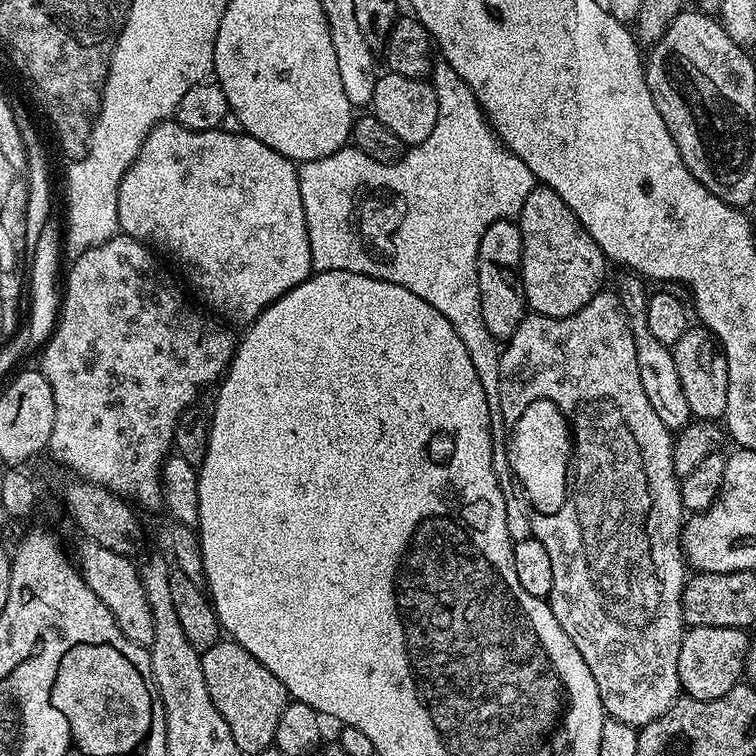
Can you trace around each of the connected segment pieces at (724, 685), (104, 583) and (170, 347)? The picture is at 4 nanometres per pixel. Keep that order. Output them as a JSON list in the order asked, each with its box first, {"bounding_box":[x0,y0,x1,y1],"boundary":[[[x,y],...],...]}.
[{"bounding_box":[678,627,749,700],"boundary":[[[689,627],[682,638],[682,650],[678,650],[678,678],[683,695],[696,700],[713,700],[722,698],[722,694],[741,683],[745,675],[749,639],[749,633],[743,628]]]},{"bounding_box":[78,542,154,646],"boundary":[[[84,542],[80,548],[78,567],[80,576],[102,598],[106,610],[114,614],[114,622],[130,638],[130,642],[151,646],[154,642],[154,618],[150,614],[150,602],[146,602],[146,590],[140,581],[139,567],[122,554],[114,554],[114,550],[106,550],[106,546],[98,546]]]},{"bounding_box":[39,234,237,508],"boundary":[[[117,234],[111,236],[106,242],[88,248],[79,253],[72,264],[62,284],[62,303],[59,305],[59,317],[56,321],[55,331],[43,345],[40,356],[39,371],[43,372],[46,382],[50,382],[50,390],[54,394],[54,430],[50,430],[47,455],[52,455],[60,464],[69,468],[73,477],[88,480],[91,484],[103,484],[111,492],[121,498],[127,498],[133,505],[144,508],[164,508],[164,491],[160,485],[160,471],[164,461],[173,451],[174,430],[176,420],[182,418],[187,408],[193,407],[203,388],[208,388],[217,383],[228,371],[228,364],[236,353],[237,337],[232,337],[233,329],[225,326],[219,319],[211,315],[203,316],[190,301],[184,297],[182,289],[176,285],[176,280],[160,265],[161,257],[147,244],[140,243],[132,236]]]}]

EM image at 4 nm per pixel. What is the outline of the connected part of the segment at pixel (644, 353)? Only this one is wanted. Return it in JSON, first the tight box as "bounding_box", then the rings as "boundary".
{"bounding_box":[618,274,693,434],"boundary":[[[624,274],[618,287],[618,295],[628,315],[628,321],[634,334],[634,342],[638,350],[638,376],[642,378],[642,388],[646,390],[646,398],[650,398],[650,406],[654,406],[654,414],[662,418],[662,426],[675,434],[687,427],[693,419],[690,402],[686,402],[686,394],[682,394],[682,378],[678,378],[678,366],[673,349],[667,344],[658,342],[654,334],[646,326],[646,306],[649,293],[644,292],[645,281],[635,274]]]}

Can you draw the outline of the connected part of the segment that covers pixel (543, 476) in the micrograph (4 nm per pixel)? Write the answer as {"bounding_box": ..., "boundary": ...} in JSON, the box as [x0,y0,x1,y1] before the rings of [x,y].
{"bounding_box":[510,399,572,516],"boundary":[[[539,399],[530,403],[516,425],[513,425],[510,440],[513,475],[531,509],[544,516],[557,513],[567,496],[570,484],[568,481],[570,442],[572,443],[570,425],[549,399]]]}

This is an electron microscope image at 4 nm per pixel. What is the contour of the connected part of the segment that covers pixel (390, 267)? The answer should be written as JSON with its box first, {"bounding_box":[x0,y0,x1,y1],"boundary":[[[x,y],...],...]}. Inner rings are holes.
{"bounding_box":[299,62,538,404],"boundary":[[[443,62],[433,63],[430,83],[434,94],[438,94],[438,122],[434,126],[434,130],[430,130],[430,138],[426,138],[426,142],[421,144],[411,145],[399,157],[401,160],[397,164],[383,164],[380,161],[383,159],[377,158],[373,153],[363,152],[361,148],[355,146],[345,146],[339,148],[334,154],[326,154],[326,158],[306,160],[299,165],[302,210],[306,210],[306,230],[310,238],[312,266],[316,272],[346,270],[347,272],[373,276],[386,282],[394,282],[398,286],[406,286],[406,290],[410,290],[410,294],[418,294],[418,298],[422,298],[422,302],[430,302],[430,306],[434,306],[434,310],[438,310],[438,314],[446,317],[450,326],[454,326],[454,330],[458,330],[458,338],[462,338],[462,342],[468,347],[470,362],[474,362],[474,370],[478,373],[478,382],[482,382],[489,403],[494,404],[498,402],[498,382],[500,381],[498,366],[500,365],[502,344],[490,334],[490,330],[486,330],[486,322],[482,322],[478,274],[476,273],[478,246],[482,242],[482,234],[486,234],[486,230],[491,224],[499,220],[512,220],[519,217],[526,198],[530,198],[530,194],[538,186],[538,181],[530,170],[530,166],[526,166],[526,162],[522,162],[522,158],[518,158],[508,148],[505,148],[500,137],[492,131],[491,124],[484,119],[484,112],[480,108],[478,98],[474,98],[474,90],[470,90],[470,86],[462,78],[462,74],[458,74],[458,70],[454,70],[454,66]]]}

